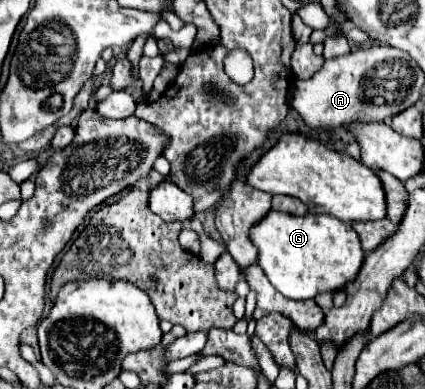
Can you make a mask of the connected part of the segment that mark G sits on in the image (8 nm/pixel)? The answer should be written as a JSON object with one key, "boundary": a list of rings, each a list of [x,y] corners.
{"boundary":[[[271,211],[251,229],[251,241],[259,249],[259,267],[265,271],[271,285],[287,299],[315,299],[323,291],[339,291],[355,281],[365,253],[359,235],[349,223],[327,215],[295,217]]]}

